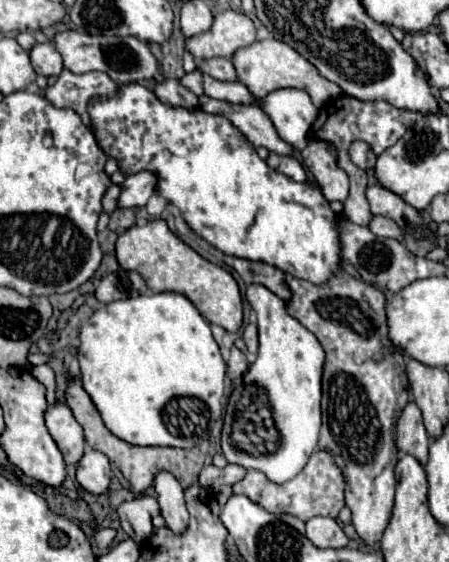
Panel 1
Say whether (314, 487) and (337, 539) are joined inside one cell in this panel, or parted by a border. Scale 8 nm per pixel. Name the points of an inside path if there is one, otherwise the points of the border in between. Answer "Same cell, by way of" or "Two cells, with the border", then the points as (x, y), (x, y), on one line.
Two cells, with the border (306, 523), (311, 518), (317, 516), (324, 516), (338, 520)

